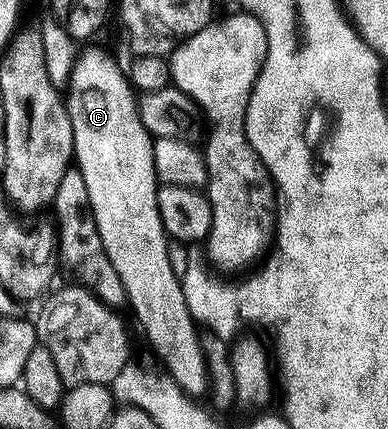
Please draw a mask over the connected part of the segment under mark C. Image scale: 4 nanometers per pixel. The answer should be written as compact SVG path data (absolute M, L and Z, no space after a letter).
M89 48L86 52L84 49L78 55L67 88L72 92L67 96L67 107L73 127L75 167L83 174L83 182L87 182L87 194L91 202L95 226L99 226L99 238L103 238L103 250L107 250L107 258L111 258L111 266L115 266L115 274L119 274L119 282L123 282L128 307L133 307L133 316L137 319L146 342L153 347L154 354L161 359L162 366L166 368L164 371L168 379L174 380L178 389L190 398L201 396L204 392L206 395L210 391L209 371L201 349L199 325L187 306L187 298L181 289L180 279L175 274L175 270L171 270L171 258L167 258L170 239L165 235L165 227L159 218L157 205L159 181L155 174L153 157L154 137L149 135L149 131L141 121L135 89L122 67L120 70L116 62L99 48Z

